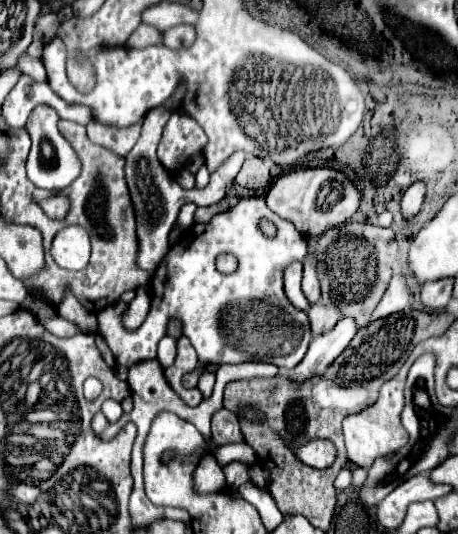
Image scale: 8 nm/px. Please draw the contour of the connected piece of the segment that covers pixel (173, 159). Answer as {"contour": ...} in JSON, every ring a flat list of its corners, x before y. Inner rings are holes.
{"contour":[[174,111,164,129,158,159,168,171,176,171,180,167,178,163,186,163,190,153,198,153,206,141,206,133,192,117,184,117,180,111]]}

